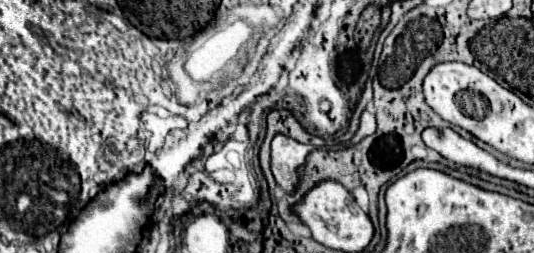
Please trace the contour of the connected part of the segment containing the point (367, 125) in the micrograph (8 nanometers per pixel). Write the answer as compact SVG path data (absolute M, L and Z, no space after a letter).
M364 109L362 111L362 115L360 115L360 127L358 127L358 131L356 131L356 141L360 141L362 137L366 137L366 135L370 135L370 133L374 133L376 131L376 119L374 119L374 113L370 111L370 109Z

